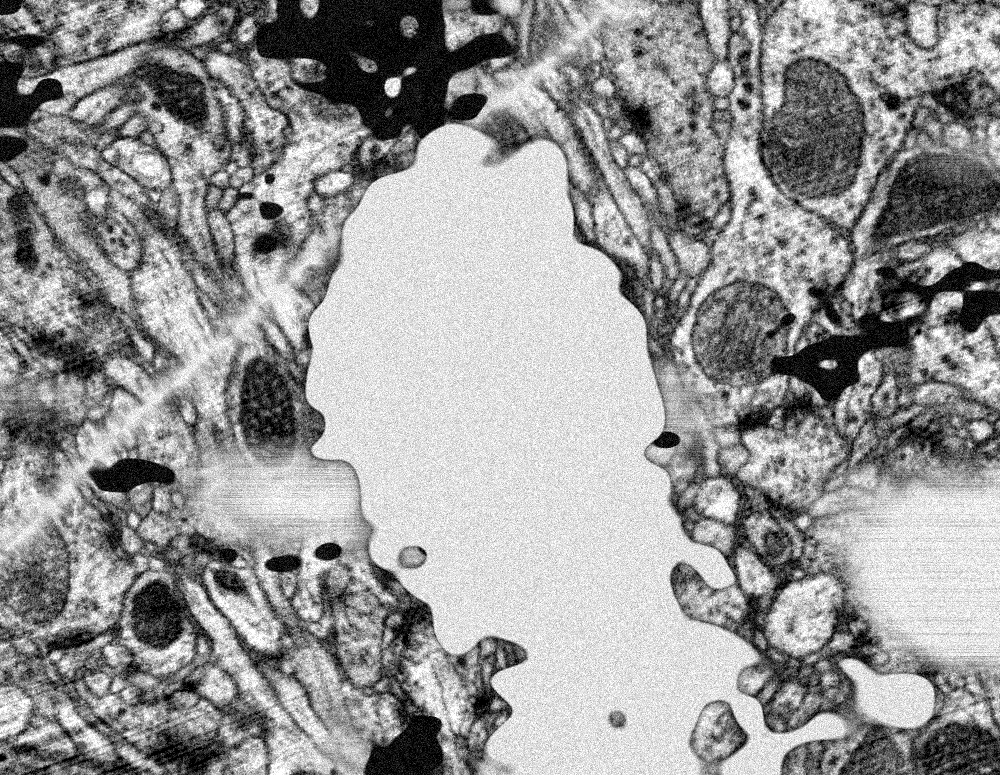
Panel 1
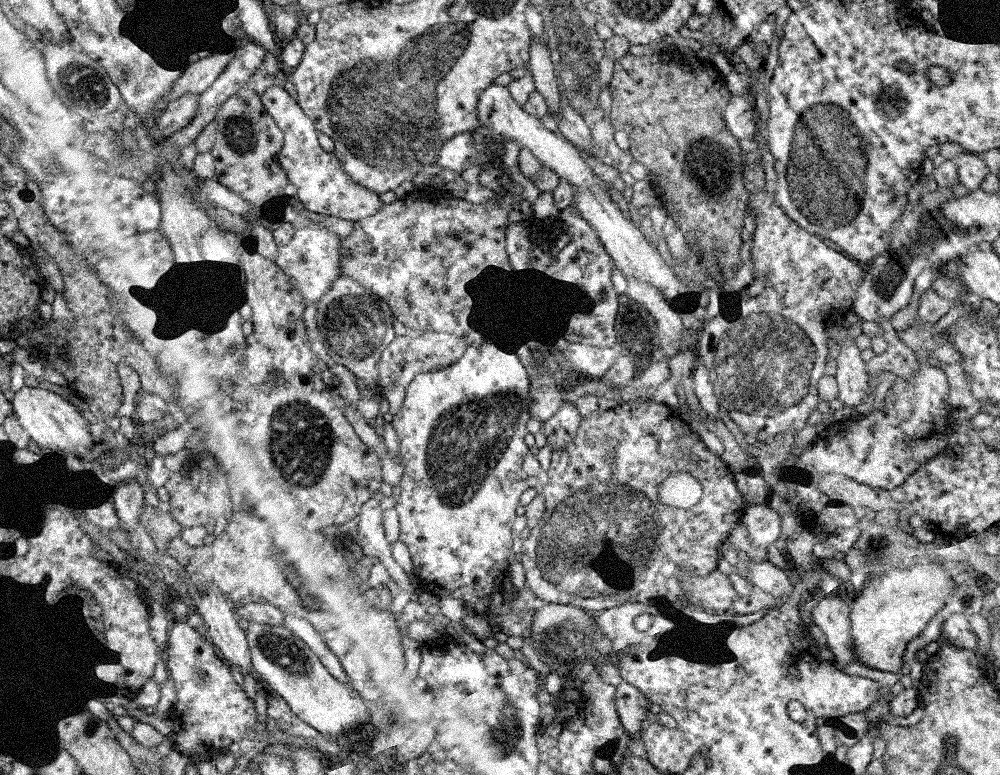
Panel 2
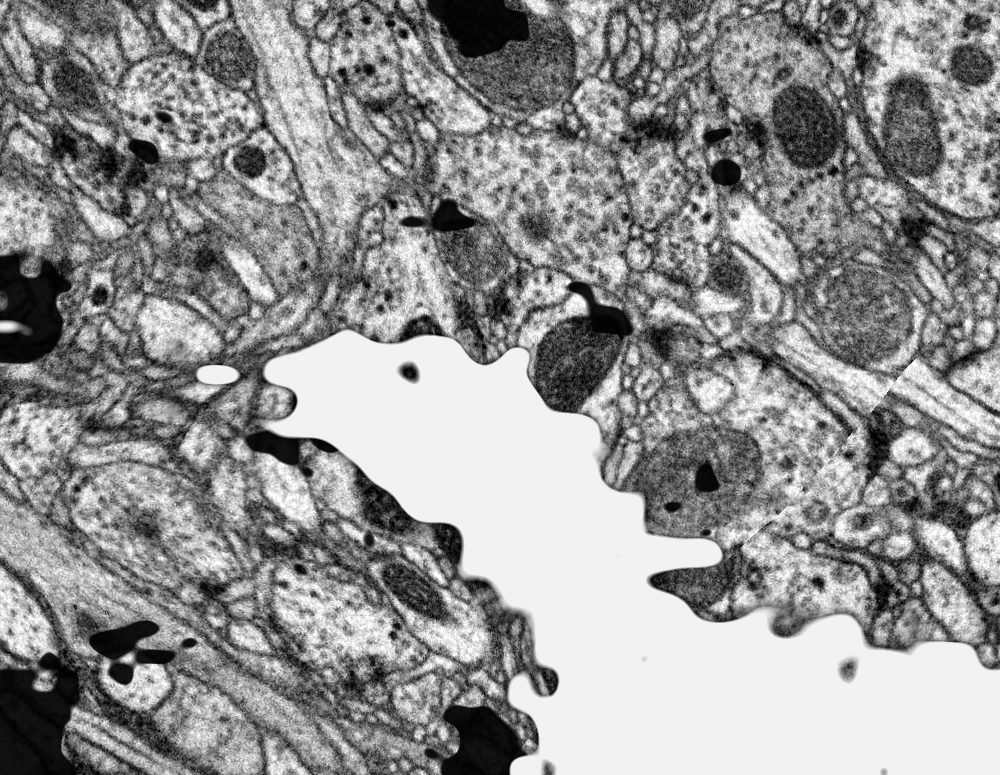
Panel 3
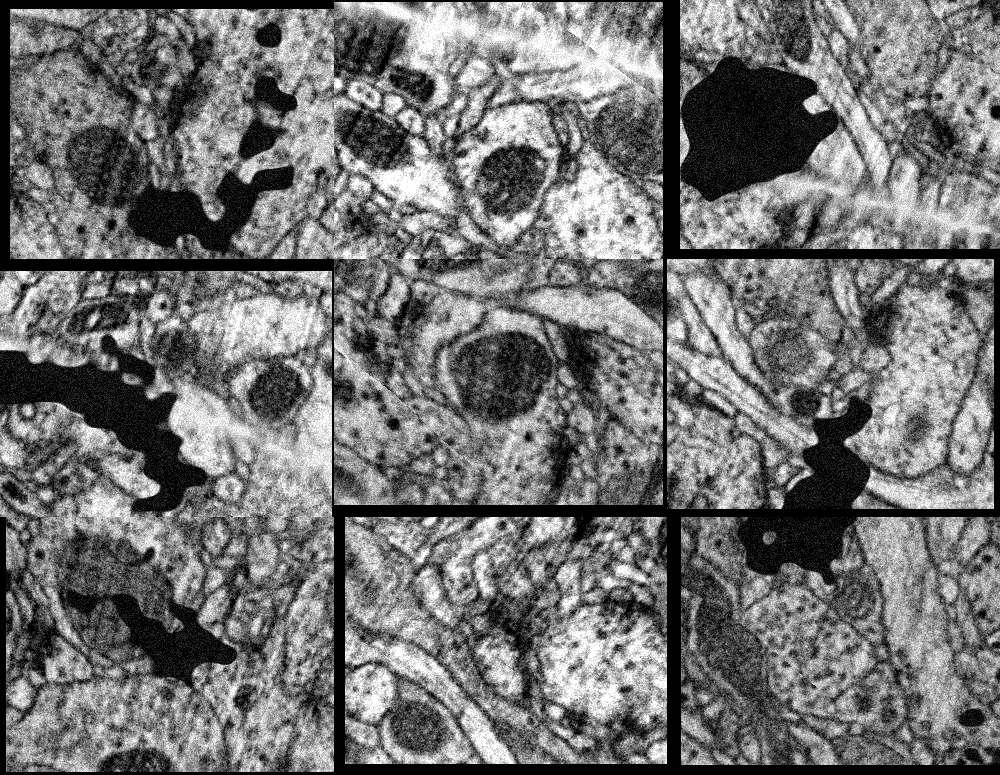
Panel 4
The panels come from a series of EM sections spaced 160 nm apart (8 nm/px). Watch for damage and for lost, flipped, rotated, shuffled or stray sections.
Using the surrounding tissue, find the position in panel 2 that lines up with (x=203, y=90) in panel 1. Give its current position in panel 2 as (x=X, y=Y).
(x=253, y=118)

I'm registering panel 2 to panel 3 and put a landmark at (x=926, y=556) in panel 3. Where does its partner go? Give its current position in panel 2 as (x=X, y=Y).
(x=821, y=608)

